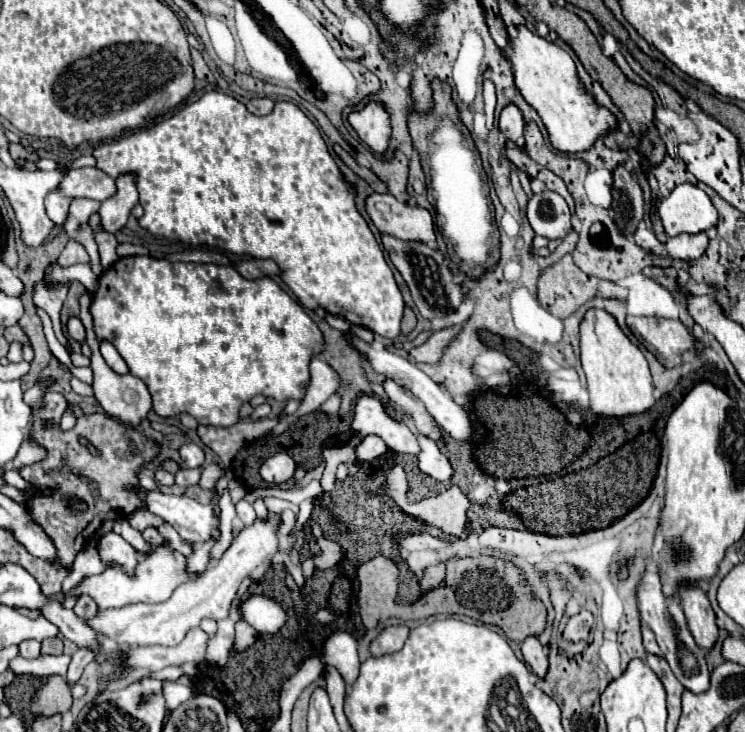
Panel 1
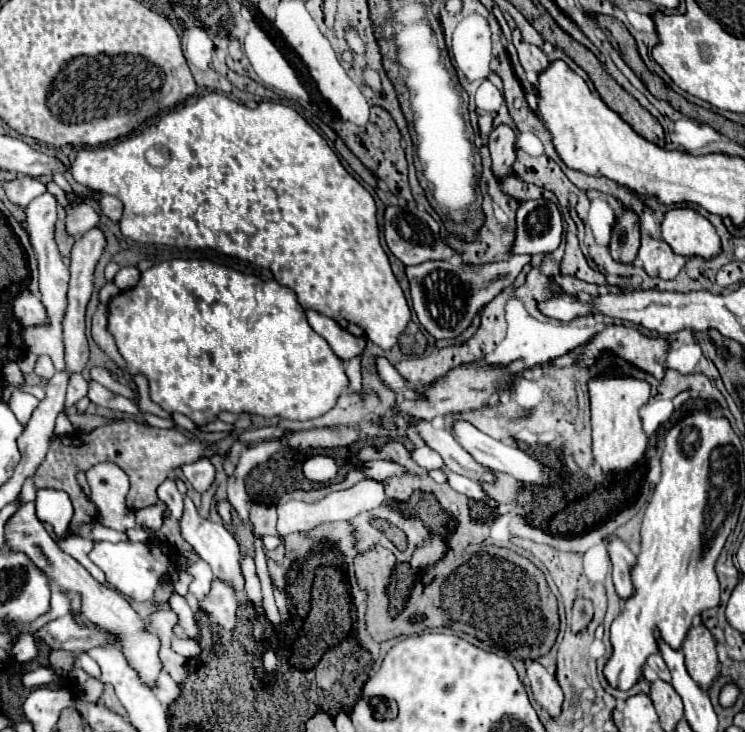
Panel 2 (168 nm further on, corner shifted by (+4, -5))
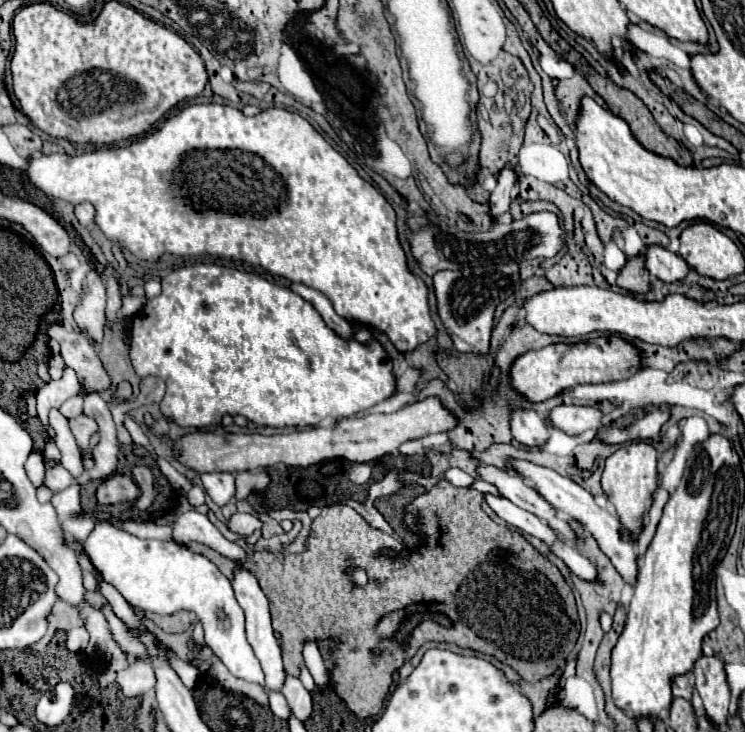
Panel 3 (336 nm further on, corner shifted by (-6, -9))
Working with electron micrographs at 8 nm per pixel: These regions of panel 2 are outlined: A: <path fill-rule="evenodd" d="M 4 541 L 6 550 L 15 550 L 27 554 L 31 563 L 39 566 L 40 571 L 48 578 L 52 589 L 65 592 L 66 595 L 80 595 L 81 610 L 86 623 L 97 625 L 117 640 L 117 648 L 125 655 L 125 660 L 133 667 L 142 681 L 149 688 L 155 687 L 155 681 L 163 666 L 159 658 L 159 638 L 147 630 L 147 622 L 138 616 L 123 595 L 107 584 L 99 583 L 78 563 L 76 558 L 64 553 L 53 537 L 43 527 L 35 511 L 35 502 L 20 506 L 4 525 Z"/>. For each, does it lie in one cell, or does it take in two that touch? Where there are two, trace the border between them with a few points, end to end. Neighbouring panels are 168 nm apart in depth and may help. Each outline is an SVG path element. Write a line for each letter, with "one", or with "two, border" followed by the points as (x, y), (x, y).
A: one

